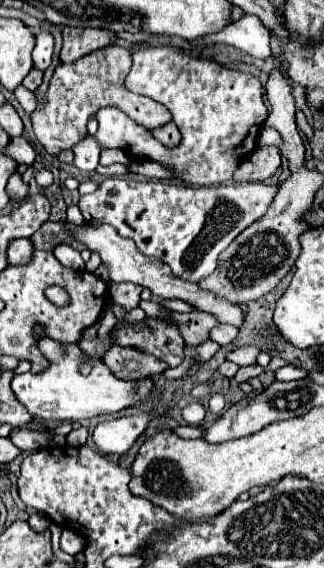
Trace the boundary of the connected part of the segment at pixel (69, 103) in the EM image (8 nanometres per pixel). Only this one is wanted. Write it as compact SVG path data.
M110 44L96 52L90 52L72 64L56 64L48 82L48 90L42 94L42 102L30 114L34 134L48 154L56 156L58 152L70 150L74 144L78 144L88 134L86 130L88 118L106 106L118 106L148 130L160 128L172 120L170 112L162 104L132 94L124 88L124 78L130 66L132 66L130 50L118 44Z

